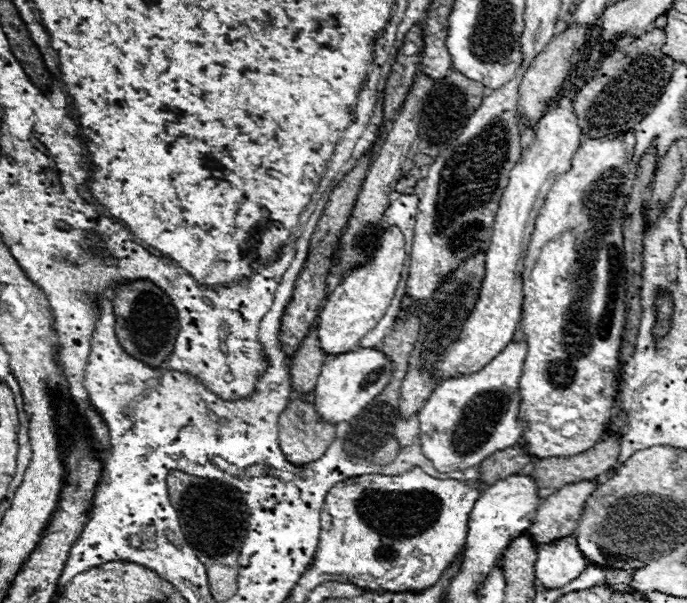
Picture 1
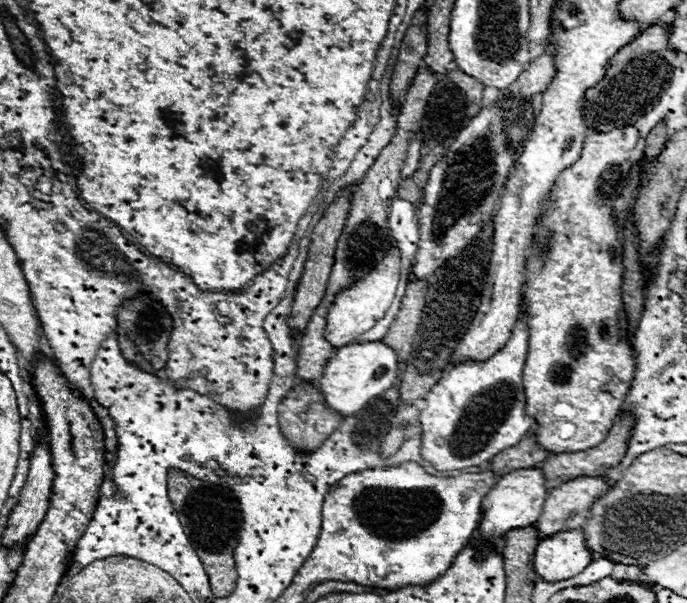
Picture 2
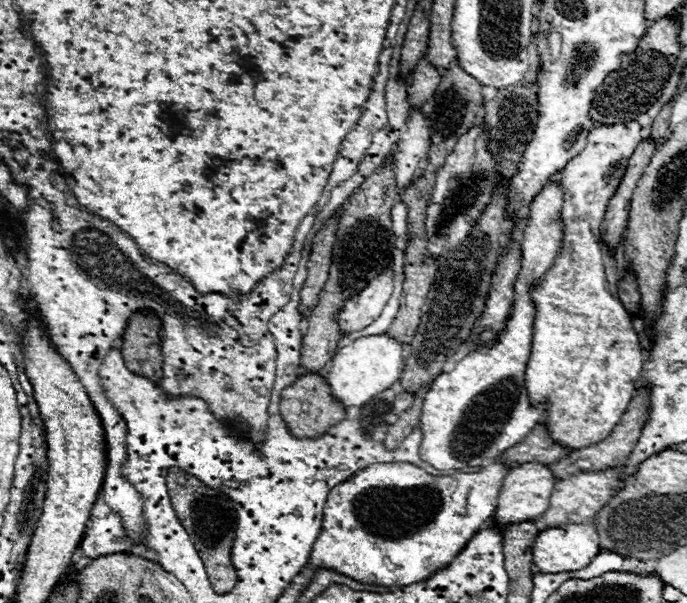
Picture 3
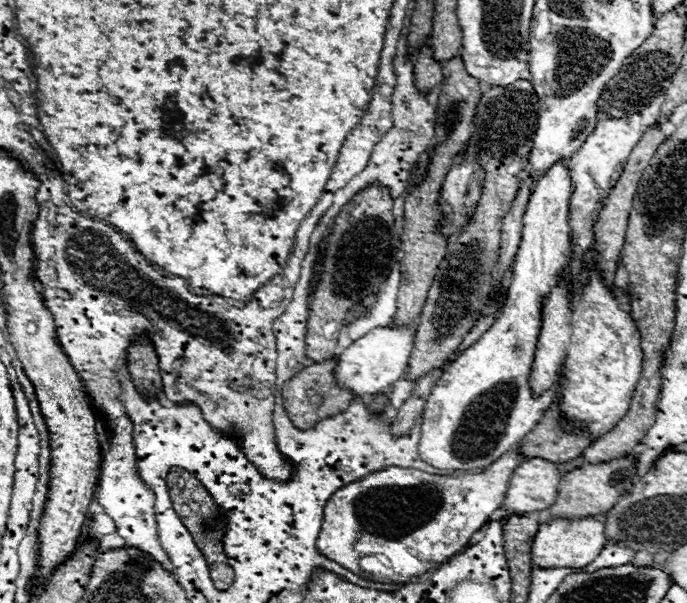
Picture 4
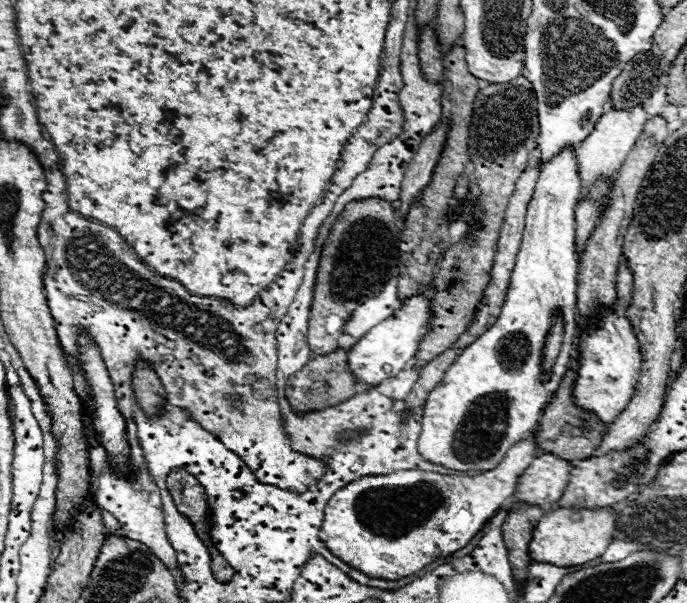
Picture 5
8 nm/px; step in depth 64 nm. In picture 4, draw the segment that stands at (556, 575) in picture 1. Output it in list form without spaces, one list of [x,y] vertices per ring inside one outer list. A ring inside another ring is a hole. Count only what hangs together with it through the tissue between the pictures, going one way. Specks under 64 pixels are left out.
[[[590,516],[578,520],[550,520],[540,526],[532,542],[532,562],[538,568],[584,568],[604,548],[604,520]]]

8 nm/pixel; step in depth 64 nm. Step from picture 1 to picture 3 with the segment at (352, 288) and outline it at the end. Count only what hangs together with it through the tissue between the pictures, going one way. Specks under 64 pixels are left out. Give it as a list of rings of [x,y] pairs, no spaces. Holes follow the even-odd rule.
[[[390,262],[388,268],[382,274],[378,274],[364,290],[360,290],[358,294],[350,296],[344,302],[340,314],[336,316],[340,336],[360,332],[366,326],[370,326],[382,314],[388,298],[392,296],[392,290],[394,290],[394,270]]]

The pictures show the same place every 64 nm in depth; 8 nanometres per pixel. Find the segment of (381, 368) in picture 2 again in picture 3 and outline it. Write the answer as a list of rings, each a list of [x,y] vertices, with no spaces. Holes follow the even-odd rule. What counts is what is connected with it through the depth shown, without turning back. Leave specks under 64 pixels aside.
[[[388,334],[366,336],[366,338],[354,340],[352,344],[340,348],[334,354],[326,372],[326,382],[330,386],[332,396],[344,408],[350,408],[350,406],[360,408],[376,394],[392,388],[400,380],[402,366],[404,366],[404,356],[402,356],[402,346],[398,342],[394,342]]]

